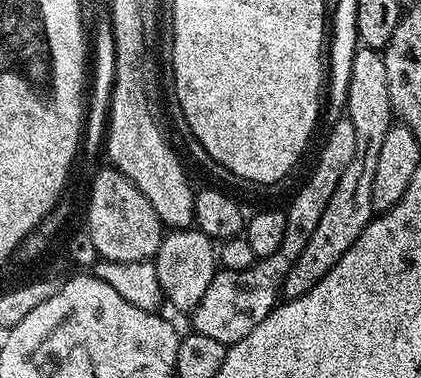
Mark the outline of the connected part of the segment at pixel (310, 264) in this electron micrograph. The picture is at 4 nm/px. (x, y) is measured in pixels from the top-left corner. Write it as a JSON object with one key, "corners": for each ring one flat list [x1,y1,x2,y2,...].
{"corners":[[360,46,354,54,350,67,346,118,354,126,354,158,350,158,346,174,338,178,334,195,330,197,326,210,322,210,318,230,310,234,310,242,303,244,302,255,298,257,298,262,294,262,294,266,290,266,290,274,286,274,282,289,284,300,305,296,310,289,318,286,321,278,336,265,338,258,342,258,342,254,354,246,364,227,373,218,370,189,374,182,374,169,382,141,386,138,386,130,394,123,390,90,386,90,386,62,377,49]]}

